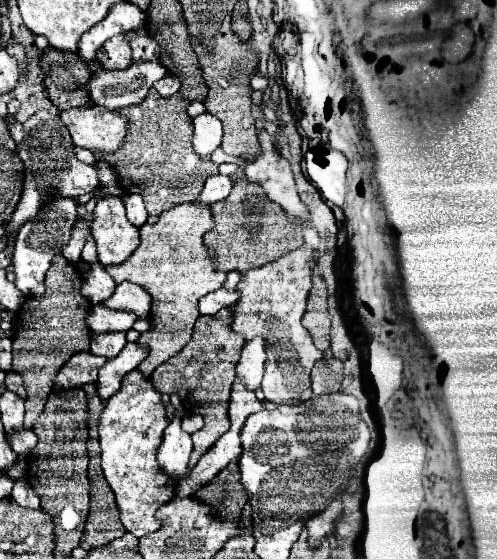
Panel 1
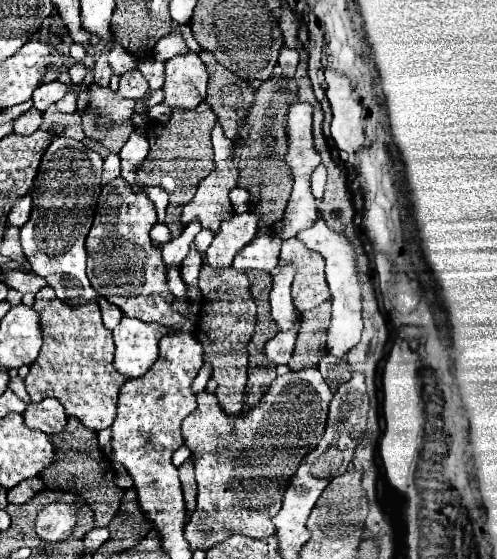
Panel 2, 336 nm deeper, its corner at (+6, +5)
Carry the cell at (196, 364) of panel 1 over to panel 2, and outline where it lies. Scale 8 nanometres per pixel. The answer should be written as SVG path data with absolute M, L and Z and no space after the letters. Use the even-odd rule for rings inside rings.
M210 268L200 270L200 290L202 290L202 300L200 300L200 314L195 332L204 350L204 364L212 366L210 380L214 380L218 386L214 390L220 408L234 416L242 410L242 392L246 386L246 368L248 368L248 356L246 356L246 344L250 336L254 334L254 324L256 324L256 304L250 296L250 282L244 272L238 272L234 268L226 268L222 276L214 276Z

